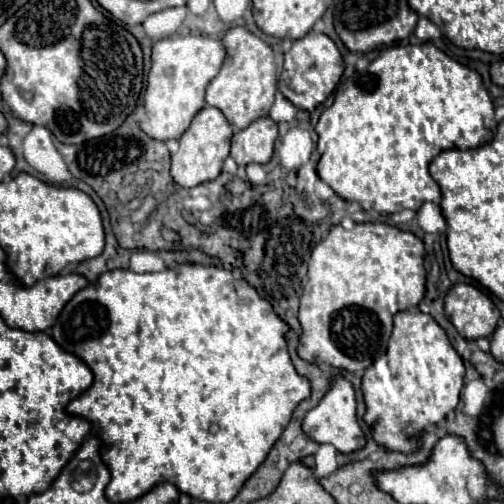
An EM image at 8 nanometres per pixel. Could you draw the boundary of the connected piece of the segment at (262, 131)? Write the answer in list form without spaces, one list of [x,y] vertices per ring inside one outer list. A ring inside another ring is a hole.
[[[260,117],[252,121],[246,129],[234,133],[230,155],[242,167],[248,163],[268,163],[274,153],[276,137],[276,123],[270,117]]]

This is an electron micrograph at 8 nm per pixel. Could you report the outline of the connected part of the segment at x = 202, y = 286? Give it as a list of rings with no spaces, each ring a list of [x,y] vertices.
[[[182,263],[178,269],[164,269],[158,273],[142,273],[142,275],[130,269],[116,269],[100,275],[96,283],[90,283],[84,289],[80,289],[58,315],[52,327],[52,337],[62,349],[66,349],[68,353],[76,353],[82,361],[86,361],[86,365],[94,373],[92,387],[86,389],[82,395],[78,395],[78,399],[70,401],[68,413],[86,417],[100,429],[98,433],[102,437],[102,459],[106,461],[112,475],[112,481],[106,485],[106,497],[112,503],[134,501],[158,483],[172,483],[178,491],[200,501],[208,503],[232,501],[242,489],[244,481],[266,459],[266,453],[270,451],[274,441],[282,435],[284,427],[292,417],[294,407],[306,397],[310,397],[310,381],[298,375],[290,361],[288,343],[286,343],[288,331],[290,325],[276,315],[272,305],[264,301],[246,279],[234,279],[232,271],[224,267]]]

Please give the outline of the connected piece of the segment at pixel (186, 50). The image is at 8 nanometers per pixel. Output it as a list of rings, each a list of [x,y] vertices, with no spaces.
[[[198,33],[176,35],[156,41],[152,47],[152,67],[144,91],[146,119],[138,123],[140,129],[148,137],[158,141],[180,139],[180,135],[188,129],[194,115],[206,105],[206,85],[218,75],[224,55],[226,53],[218,39],[202,37]]]

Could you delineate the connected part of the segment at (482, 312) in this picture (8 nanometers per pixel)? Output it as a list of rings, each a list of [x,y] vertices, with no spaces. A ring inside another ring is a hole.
[[[454,283],[444,299],[446,317],[466,339],[490,337],[500,319],[498,307],[486,293],[468,283]]]

